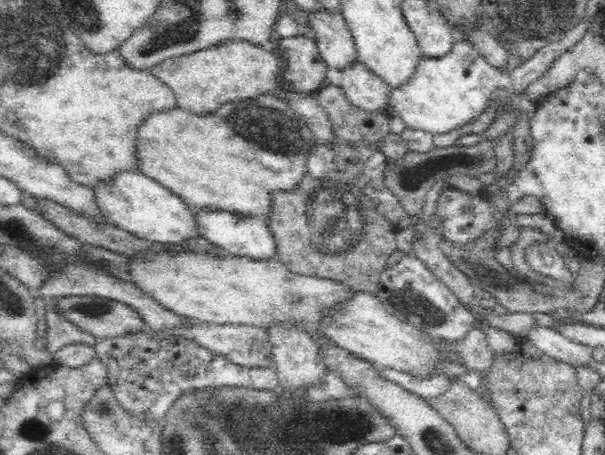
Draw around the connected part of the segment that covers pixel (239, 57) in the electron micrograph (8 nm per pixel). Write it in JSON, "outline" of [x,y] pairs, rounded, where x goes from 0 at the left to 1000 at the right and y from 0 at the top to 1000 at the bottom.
{"outline":[[[379,84],[349,101],[345,110],[326,110],[319,119],[276,127],[273,136],[263,136],[243,158],[289,202],[299,242],[342,255],[372,233],[375,224],[405,224],[405,215],[428,215],[428,207],[458,207],[464,189],[461,176],[468,158],[468,136],[458,119],[438,110],[438,101],[431,97]]]}

